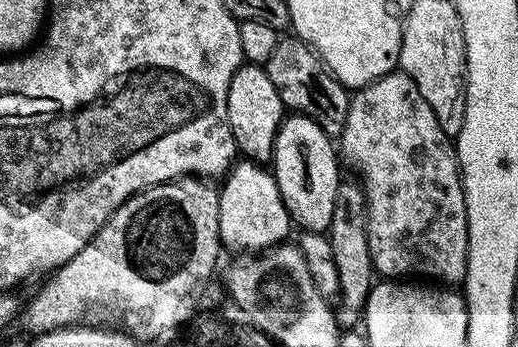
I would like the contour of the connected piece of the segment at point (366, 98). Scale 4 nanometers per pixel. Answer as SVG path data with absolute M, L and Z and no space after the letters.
M394 69L388 75L376 79L374 83L368 83L366 87L360 88L350 98L347 119L343 125L343 133L339 137L339 155L346 168L349 166L351 170L361 174L359 184L365 193L366 233L374 272L386 280L397 281L402 277L415 277L411 275L426 275L429 278L426 280L438 279L436 282L441 285L460 284L467 273L469 226L467 225L465 190L461 184L461 167L457 164L457 149L454 140L447 133L443 133L443 129L439 129L439 121L435 121L435 113L431 113L431 105L427 105L427 101L423 101L423 93L419 93L419 89L415 89L415 81L411 81L411 77L407 77L405 71Z

